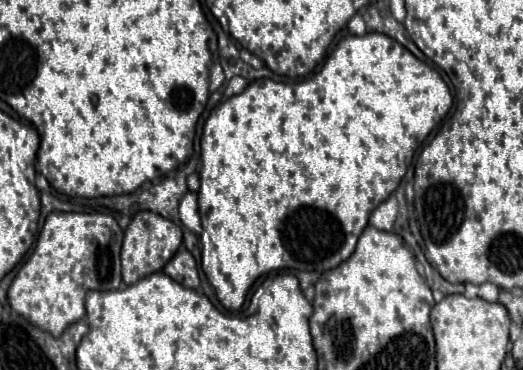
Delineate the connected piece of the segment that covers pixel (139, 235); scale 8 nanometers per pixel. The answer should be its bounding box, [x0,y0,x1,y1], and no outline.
[122,210,182,284]

